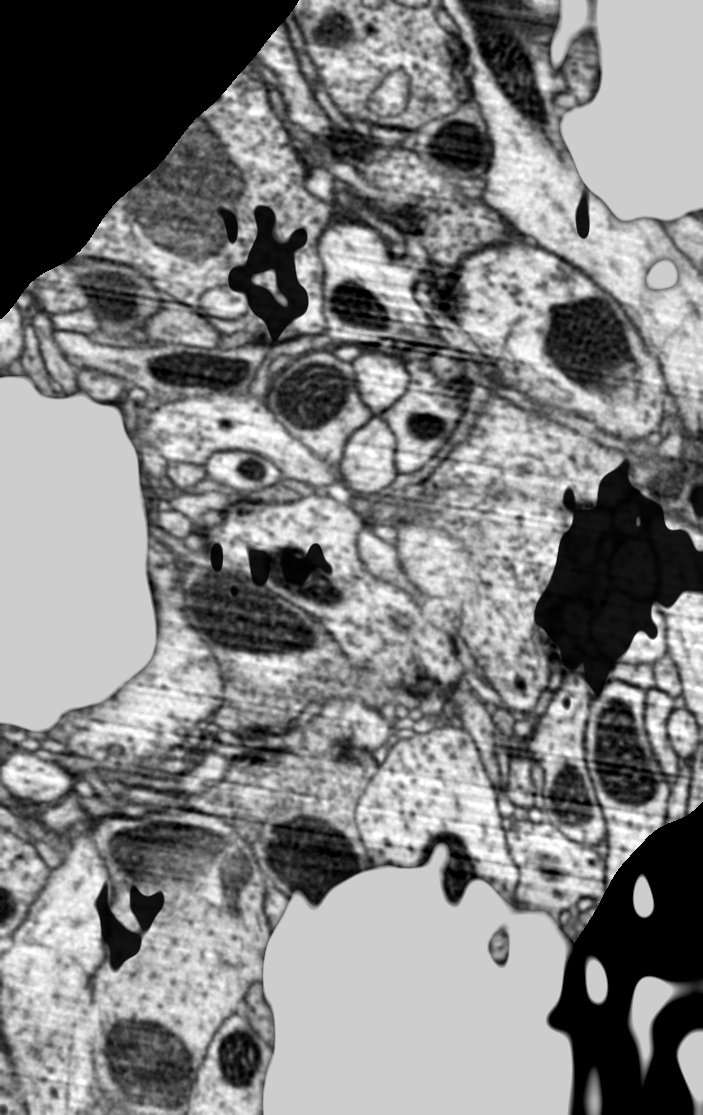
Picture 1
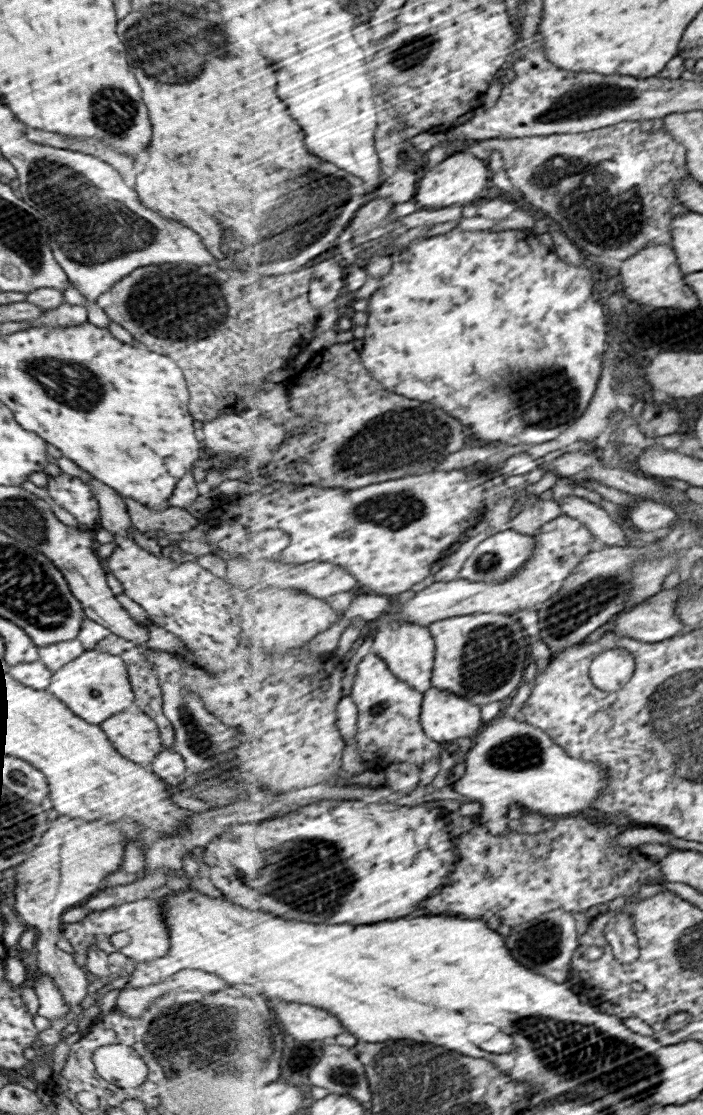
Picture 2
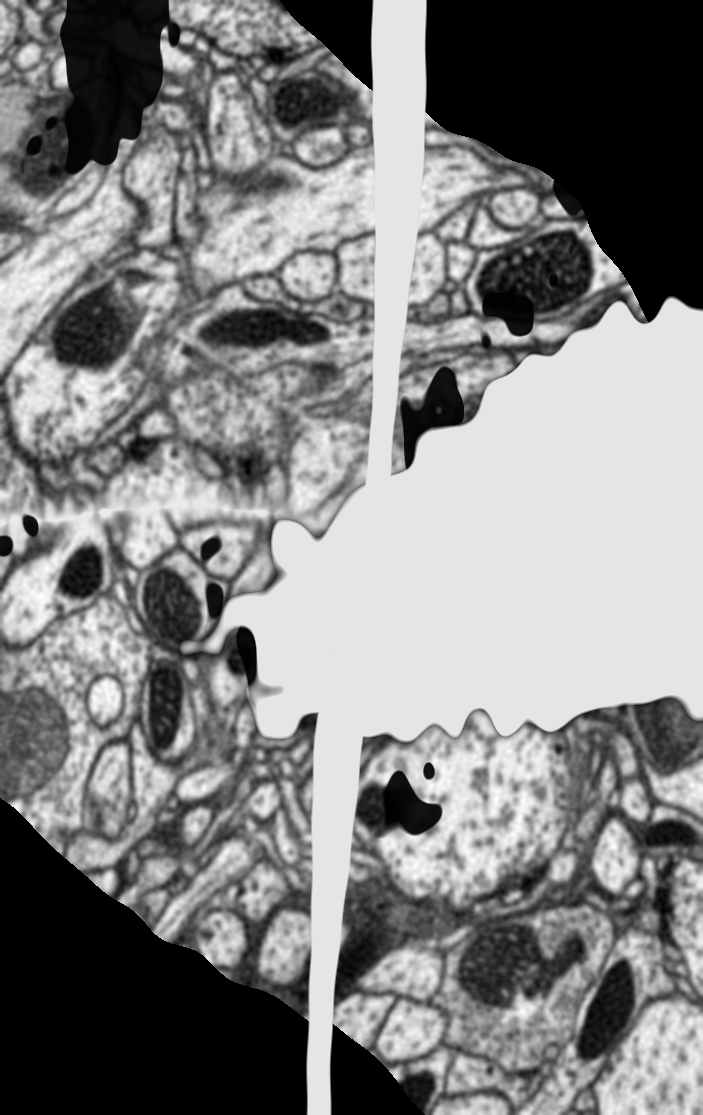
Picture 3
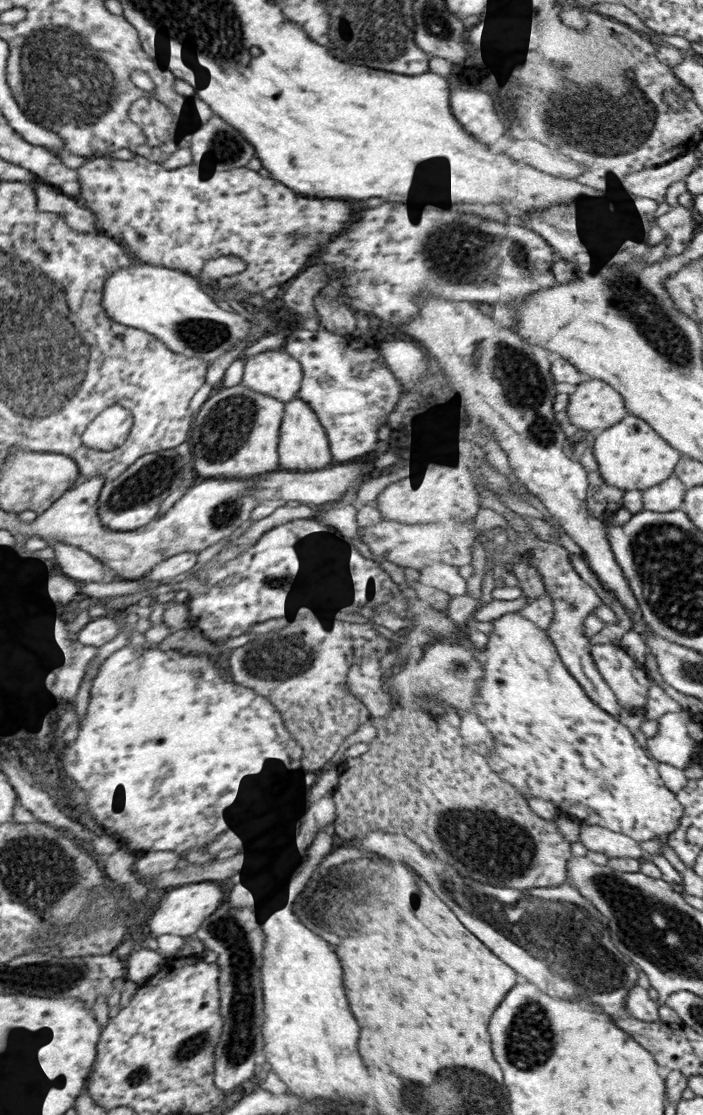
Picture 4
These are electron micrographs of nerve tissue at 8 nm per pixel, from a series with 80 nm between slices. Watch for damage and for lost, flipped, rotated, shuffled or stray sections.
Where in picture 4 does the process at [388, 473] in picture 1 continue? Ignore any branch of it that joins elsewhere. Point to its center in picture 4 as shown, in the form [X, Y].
[302, 444]

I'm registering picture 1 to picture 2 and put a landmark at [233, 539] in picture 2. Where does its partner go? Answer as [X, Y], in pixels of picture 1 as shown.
[429, 649]

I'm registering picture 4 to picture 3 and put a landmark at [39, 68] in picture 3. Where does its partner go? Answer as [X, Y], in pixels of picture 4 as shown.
[662, 69]

